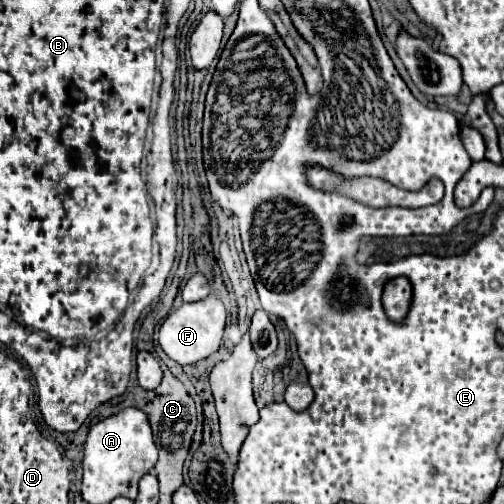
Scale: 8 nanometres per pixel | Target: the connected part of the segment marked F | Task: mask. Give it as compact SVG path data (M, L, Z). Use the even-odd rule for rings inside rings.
M208 295L202 301L182 303L178 309L174 309L164 319L164 323L160 325L160 337L158 337L158 341L160 341L162 351L170 359L174 359L180 365L188 365L188 363L196 363L200 359L206 359L214 351L218 351L218 347L222 343L224 325L226 325L224 303L218 297Z

